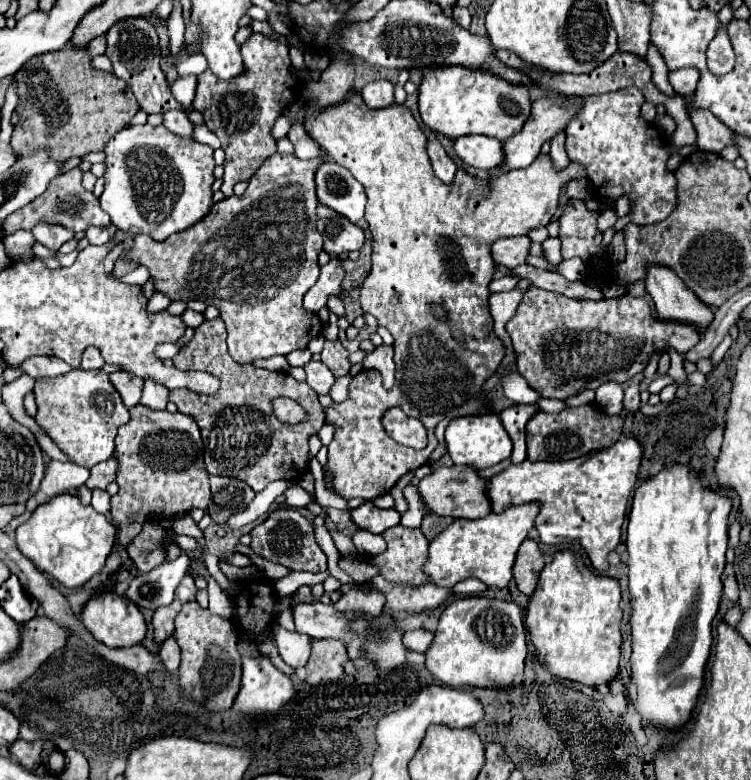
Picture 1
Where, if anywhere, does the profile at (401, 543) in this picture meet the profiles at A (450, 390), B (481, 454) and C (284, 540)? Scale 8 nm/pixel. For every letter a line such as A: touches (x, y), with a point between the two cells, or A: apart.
A: apart
B: apart
C: apart

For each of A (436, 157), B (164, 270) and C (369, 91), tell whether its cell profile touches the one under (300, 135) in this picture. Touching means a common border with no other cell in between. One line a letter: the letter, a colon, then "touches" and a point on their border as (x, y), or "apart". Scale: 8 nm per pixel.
A: apart
B: touches (306, 158)
C: apart

